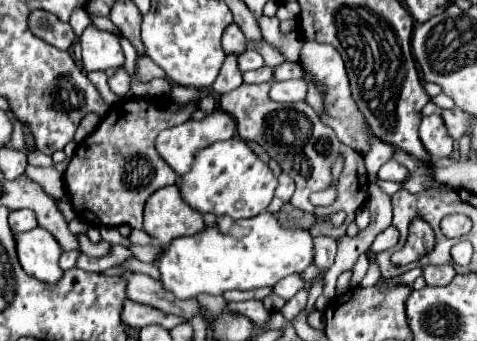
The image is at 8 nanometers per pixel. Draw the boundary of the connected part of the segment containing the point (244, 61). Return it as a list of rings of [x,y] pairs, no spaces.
[[[251,49],[243,51],[241,55],[237,55],[237,63],[239,63],[239,69],[243,69],[243,71],[259,69],[259,67],[265,65],[265,63],[263,63],[263,57],[261,57],[257,51],[251,51]]]

